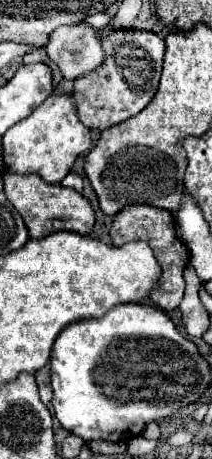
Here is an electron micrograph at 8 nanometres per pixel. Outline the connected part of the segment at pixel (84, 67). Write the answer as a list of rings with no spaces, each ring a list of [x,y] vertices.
[[[81,23],[75,27],[61,27],[53,31],[45,47],[47,57],[59,67],[63,79],[77,79],[103,63],[101,37],[85,29]]]

